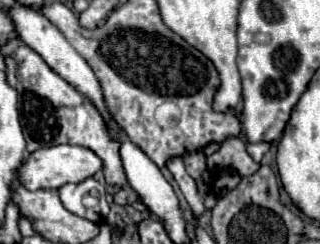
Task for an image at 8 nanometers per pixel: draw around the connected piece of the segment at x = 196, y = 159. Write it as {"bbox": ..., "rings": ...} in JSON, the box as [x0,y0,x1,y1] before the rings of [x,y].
{"bbox":[183,150,207,180],"rings":[[[203,150],[193,152],[193,154],[187,154],[187,156],[183,158],[183,162],[185,162],[185,168],[189,170],[189,174],[191,174],[195,180],[201,178],[203,172],[207,172],[207,162],[205,162]]]}

